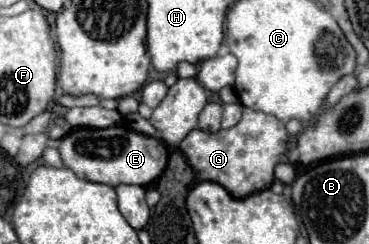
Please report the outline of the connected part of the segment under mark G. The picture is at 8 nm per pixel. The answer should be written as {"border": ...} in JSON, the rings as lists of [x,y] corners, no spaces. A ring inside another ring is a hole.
{"border":[[[244,109],[244,115],[238,125],[232,129],[220,129],[220,133],[204,133],[194,129],[180,143],[182,153],[202,181],[216,181],[232,193],[232,197],[248,197],[264,187],[274,183],[274,167],[286,153],[288,131],[282,121],[272,115]]]}

